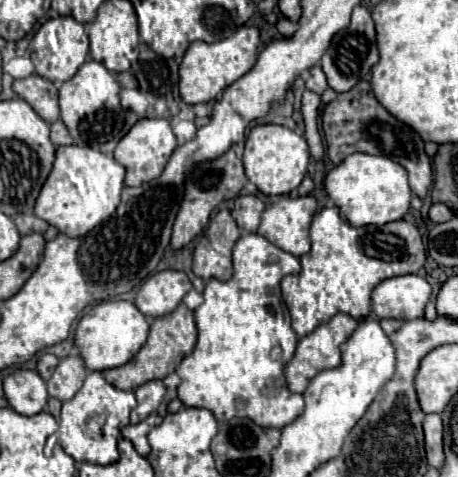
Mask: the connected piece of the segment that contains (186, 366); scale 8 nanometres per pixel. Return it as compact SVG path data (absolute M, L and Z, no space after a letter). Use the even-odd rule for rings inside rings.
M258 233L240 237L234 247L234 275L224 285L210 279L204 289L204 303L194 311L198 325L198 343L194 351L176 369L180 377L178 399L186 407L202 407L214 413L218 421L232 417L246 417L260 427L282 429L304 411L304 399L300 393L292 393L286 383L284 367L290 363L296 351L298 337L290 325L290 313L280 297L280 281L288 273L298 273L298 257L272 245Z

